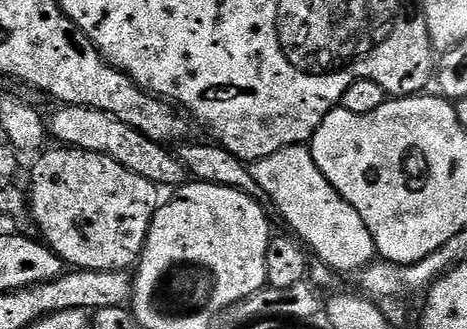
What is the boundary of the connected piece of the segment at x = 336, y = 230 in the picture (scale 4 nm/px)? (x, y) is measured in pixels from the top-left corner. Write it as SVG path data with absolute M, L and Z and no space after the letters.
M306 145L290 146L281 152L273 152L273 156L252 162L250 167L253 180L265 188L270 205L279 209L280 216L295 229L292 230L294 237L318 261L336 272L361 272L376 261L375 241L369 228L365 228L365 220L361 220L361 216L357 216L357 208L349 205L337 188L325 180Z

